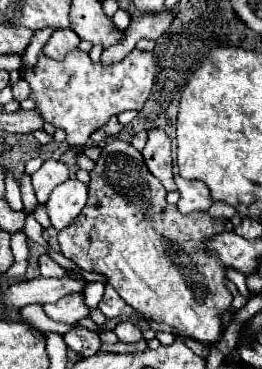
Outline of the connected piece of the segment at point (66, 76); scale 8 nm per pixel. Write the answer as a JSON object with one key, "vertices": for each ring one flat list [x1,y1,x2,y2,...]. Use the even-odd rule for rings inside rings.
{"vertices":[[78,48,64,60,40,54,36,66,26,68,22,78,30,84,30,98,36,102,42,120,64,130,66,142,72,150,82,150,90,134,102,128,114,114,124,110,142,110,154,80,154,52,134,48,128,56,110,66,92,62,90,56],[78,66,84,66,80,74]]}

